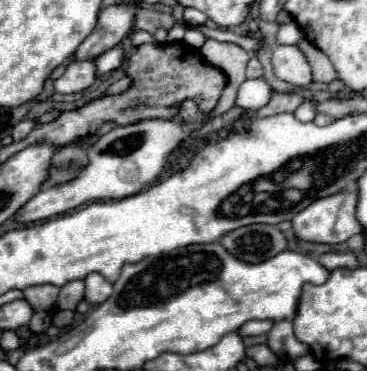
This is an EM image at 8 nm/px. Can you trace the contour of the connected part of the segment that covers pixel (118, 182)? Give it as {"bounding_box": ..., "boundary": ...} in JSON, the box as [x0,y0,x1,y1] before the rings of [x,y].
{"bounding_box":[19,118,189,224],"boundary":[[[151,118],[151,120],[141,120],[135,124],[127,124],[127,126],[117,126],[111,132],[99,136],[97,142],[93,142],[87,148],[87,164],[77,172],[77,176],[65,184],[55,184],[55,186],[45,186],[35,198],[31,198],[23,208],[21,208],[21,216],[19,222],[27,224],[27,222],[37,222],[37,220],[47,220],[51,216],[63,214],[67,210],[73,210],[85,202],[93,202],[93,200],[119,200],[119,198],[127,198],[133,196],[137,192],[141,192],[145,186],[149,186],[153,180],[157,180],[157,176],[165,170],[165,166],[169,164],[169,158],[183,146],[183,142],[189,138],[189,124],[181,118],[171,118],[171,120],[163,120],[163,118]]]}

